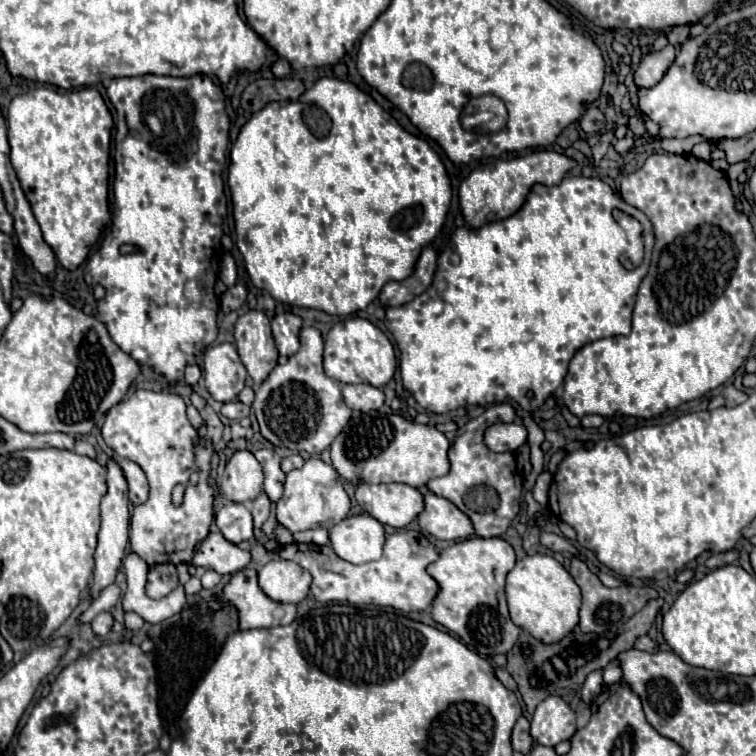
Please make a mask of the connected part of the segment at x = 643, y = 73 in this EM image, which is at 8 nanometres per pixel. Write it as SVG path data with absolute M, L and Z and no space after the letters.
M666 46L660 52L650 52L642 58L638 70L634 72L634 82L638 88L652 88L654 84L658 84L658 80L662 80L662 76L668 72L670 64L674 62L676 48L674 46Z

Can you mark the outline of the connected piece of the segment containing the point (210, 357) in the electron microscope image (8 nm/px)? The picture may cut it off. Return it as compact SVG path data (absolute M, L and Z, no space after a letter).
M216 344L204 352L204 380L214 400L232 402L246 384L248 372L234 344Z

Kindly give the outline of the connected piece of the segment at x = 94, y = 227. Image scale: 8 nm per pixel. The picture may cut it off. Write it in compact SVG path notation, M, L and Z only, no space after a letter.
M36 88L28 94L16 96L8 108L8 142L10 162L22 184L22 190L32 206L34 218L40 224L44 240L54 250L58 262L66 270L76 270L96 245L102 228L106 226L108 212L108 158L112 116L102 96L94 88L80 90L54 90Z

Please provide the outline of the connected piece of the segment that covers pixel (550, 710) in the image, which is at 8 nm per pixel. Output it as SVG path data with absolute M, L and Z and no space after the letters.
M548 696L536 706L530 736L542 746L556 746L576 732L576 714L560 696Z

